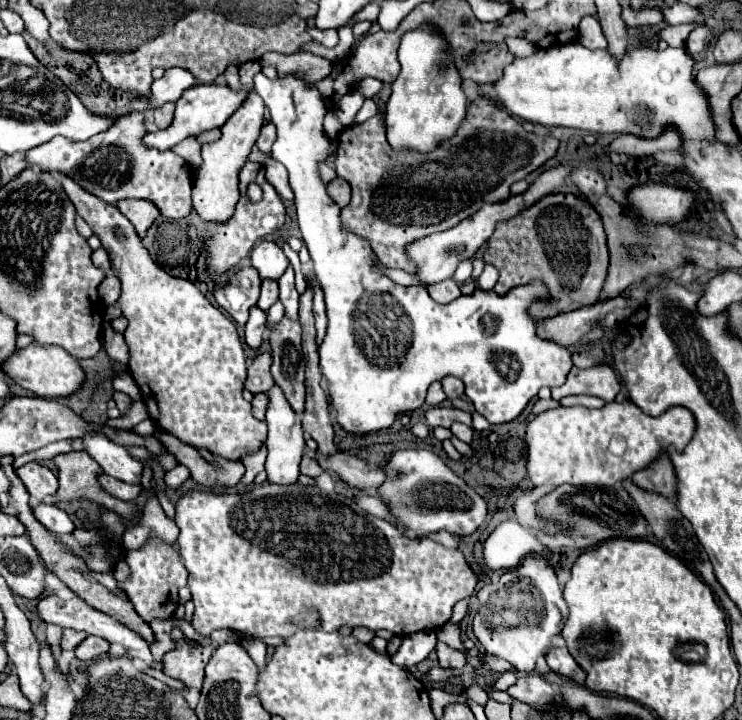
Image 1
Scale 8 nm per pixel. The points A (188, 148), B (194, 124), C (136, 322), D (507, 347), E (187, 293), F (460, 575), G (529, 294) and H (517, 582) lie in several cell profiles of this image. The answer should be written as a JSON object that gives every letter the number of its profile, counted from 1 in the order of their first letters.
{"A":1,"B":2,"C":3,"D":4,"E":3,"F":5,"G":4,"H":6}

